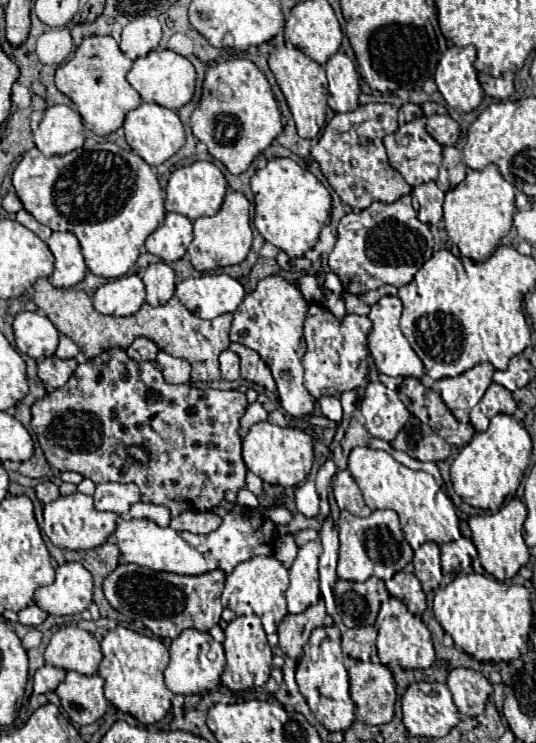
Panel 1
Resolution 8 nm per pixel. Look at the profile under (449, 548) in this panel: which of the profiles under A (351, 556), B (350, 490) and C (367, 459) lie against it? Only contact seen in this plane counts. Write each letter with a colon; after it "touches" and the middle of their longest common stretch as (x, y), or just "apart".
A: apart
B: apart
C: touches (453, 540)

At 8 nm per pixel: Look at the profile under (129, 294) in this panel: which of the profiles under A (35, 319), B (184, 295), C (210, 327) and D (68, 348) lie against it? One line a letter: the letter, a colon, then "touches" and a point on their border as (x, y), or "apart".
A: apart
B: apart
C: touches (113, 315)
D: apart

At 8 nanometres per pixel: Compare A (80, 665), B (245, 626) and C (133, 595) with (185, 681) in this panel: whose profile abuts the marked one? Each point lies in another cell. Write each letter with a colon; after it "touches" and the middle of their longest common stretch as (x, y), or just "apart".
A: apart
B: touches (224, 664)
C: touches (190, 628)

